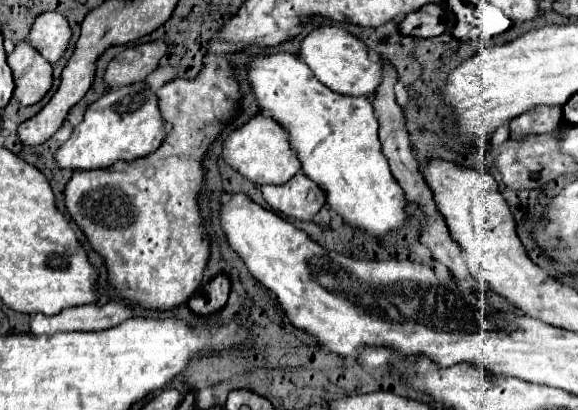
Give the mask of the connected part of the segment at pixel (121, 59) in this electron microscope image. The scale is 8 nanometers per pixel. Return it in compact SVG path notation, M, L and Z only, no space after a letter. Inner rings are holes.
M164 39L138 43L134 47L124 49L110 61L108 71L104 75L106 83L112 87L124 87L130 83L144 81L158 67L158 61L164 57L166 49L168 43Z

